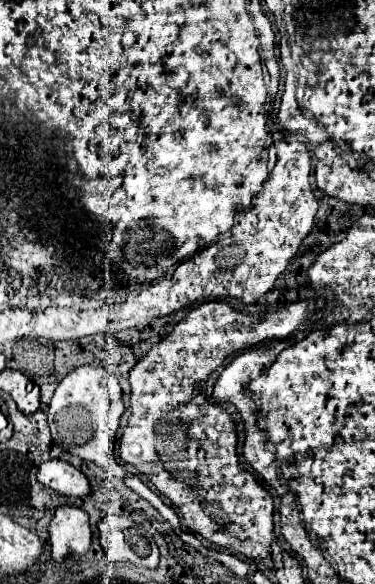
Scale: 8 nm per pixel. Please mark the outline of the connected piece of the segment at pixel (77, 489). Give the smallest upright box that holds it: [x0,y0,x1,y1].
[37,460,89,498]

